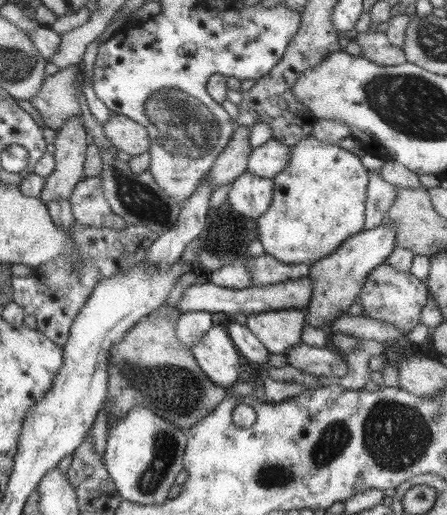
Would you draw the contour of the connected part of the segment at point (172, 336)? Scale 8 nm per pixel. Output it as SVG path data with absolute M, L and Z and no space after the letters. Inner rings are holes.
M163 304L130 329L117 345L110 346L107 427L123 421L135 407L147 407L151 413L187 432L226 397L226 389L203 374L191 349L178 339L176 325L181 315L177 306Z

